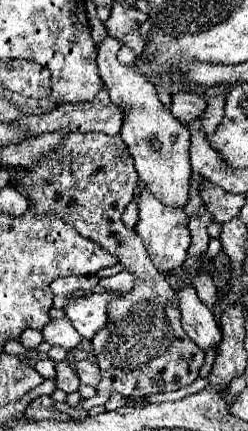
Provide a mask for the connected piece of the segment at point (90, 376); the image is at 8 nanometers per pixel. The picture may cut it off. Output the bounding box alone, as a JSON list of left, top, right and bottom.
[75,360,101,388]

